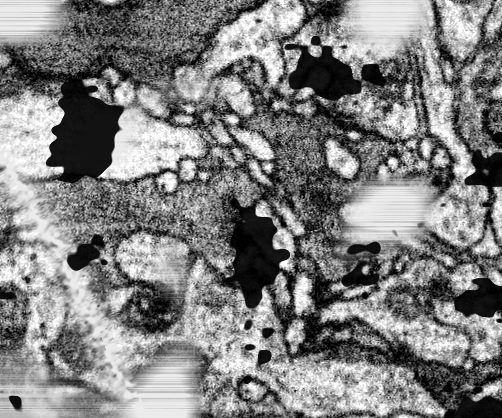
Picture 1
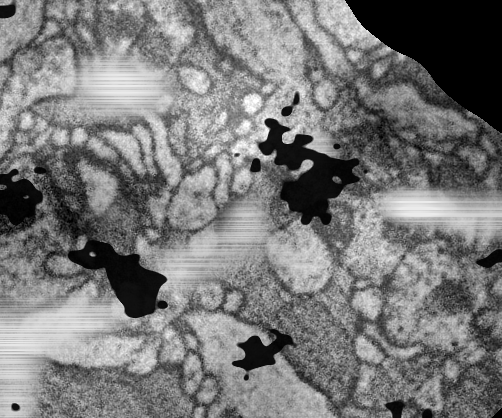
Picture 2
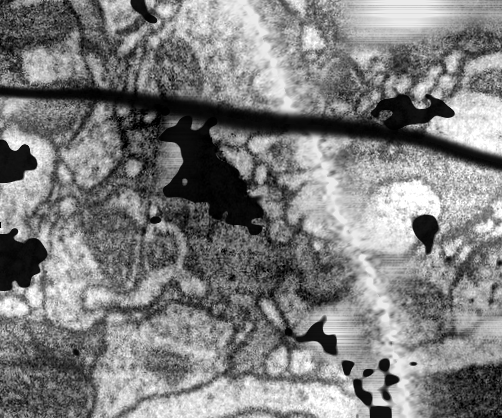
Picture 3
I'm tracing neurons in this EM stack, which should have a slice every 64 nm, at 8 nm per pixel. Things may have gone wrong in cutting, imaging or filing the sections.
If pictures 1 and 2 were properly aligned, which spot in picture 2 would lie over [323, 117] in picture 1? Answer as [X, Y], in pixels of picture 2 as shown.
[78, 233]

